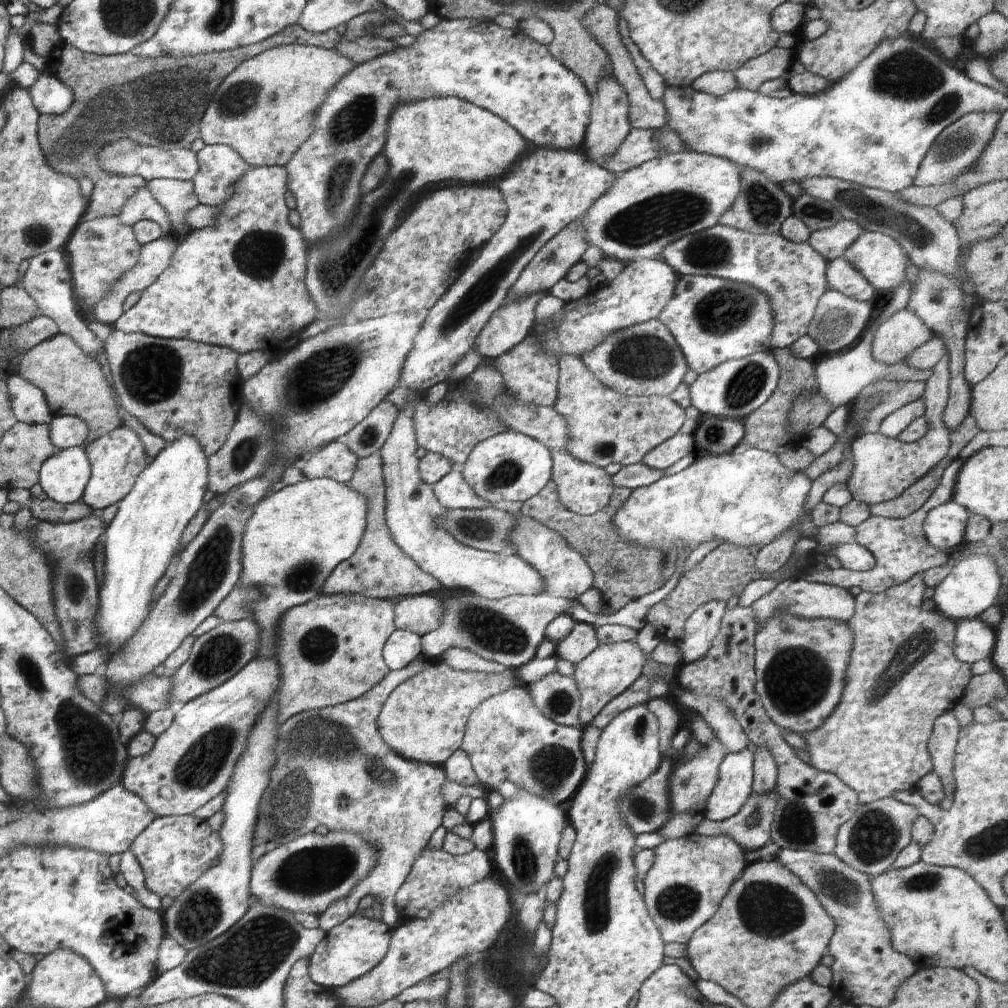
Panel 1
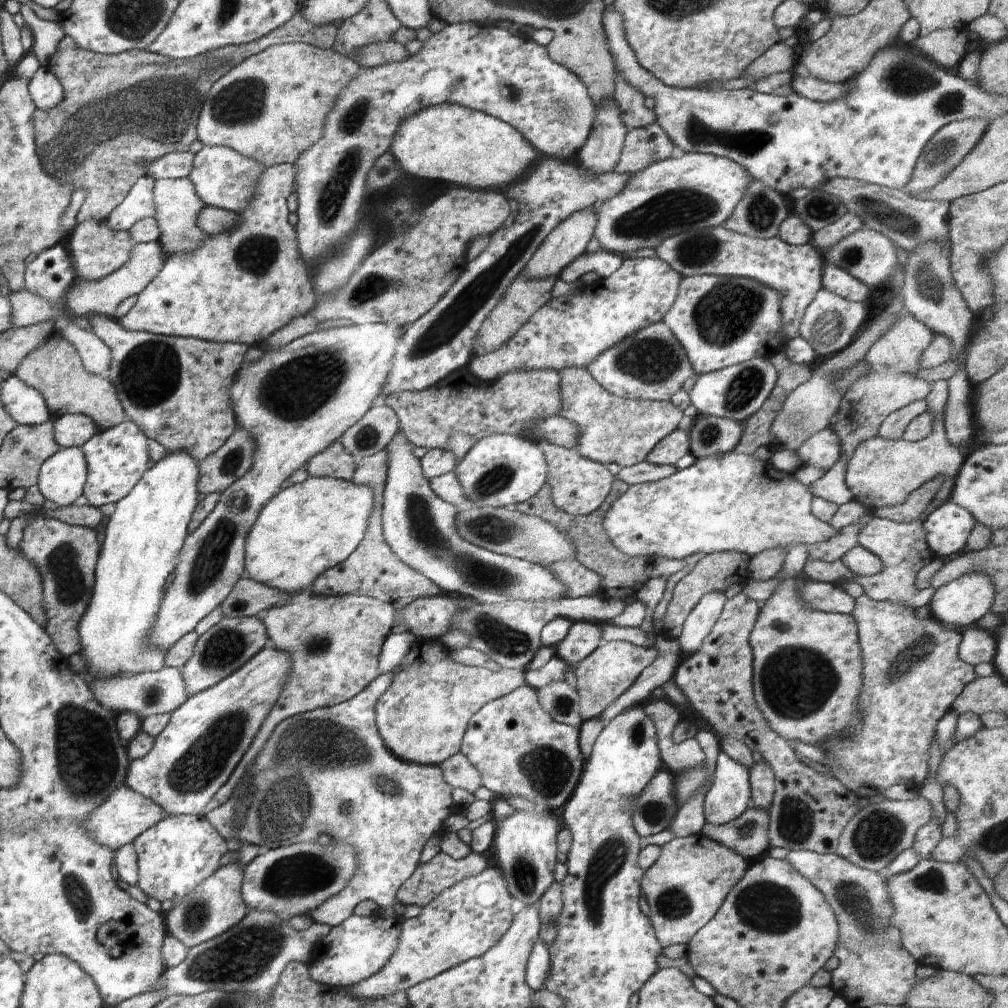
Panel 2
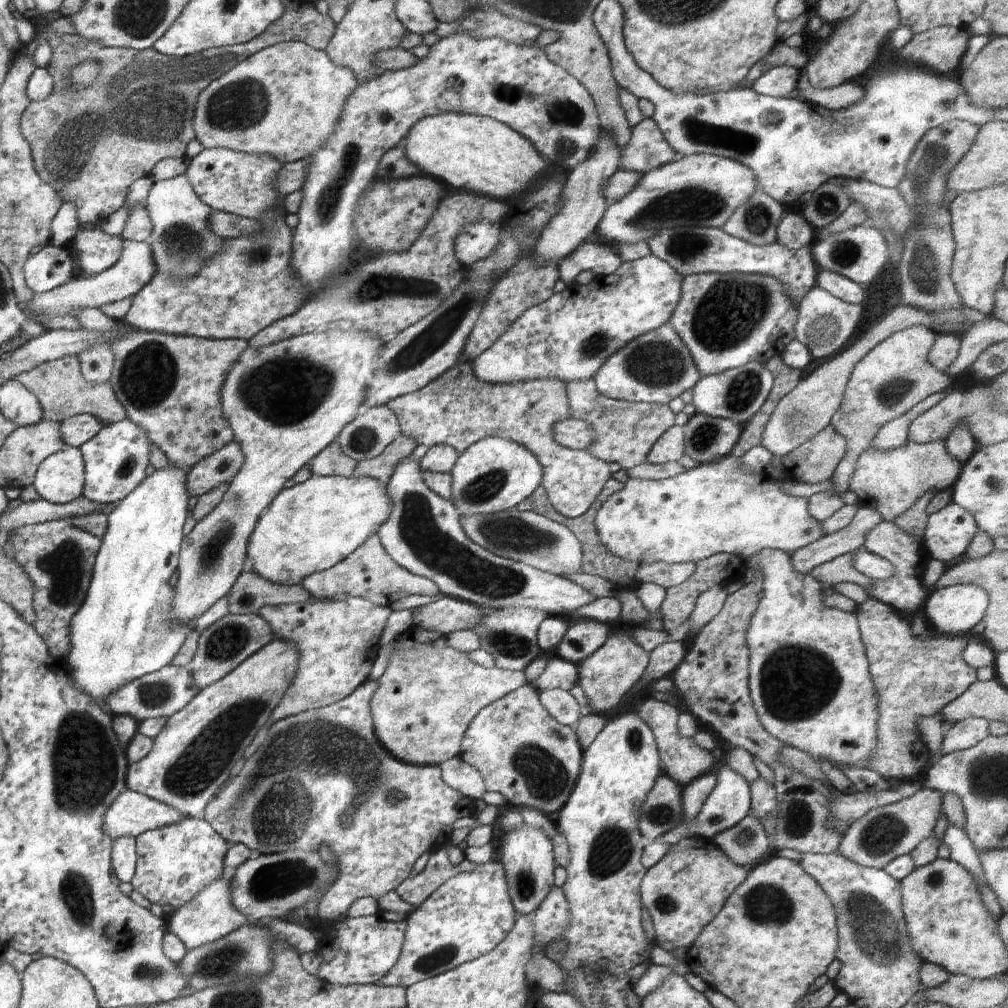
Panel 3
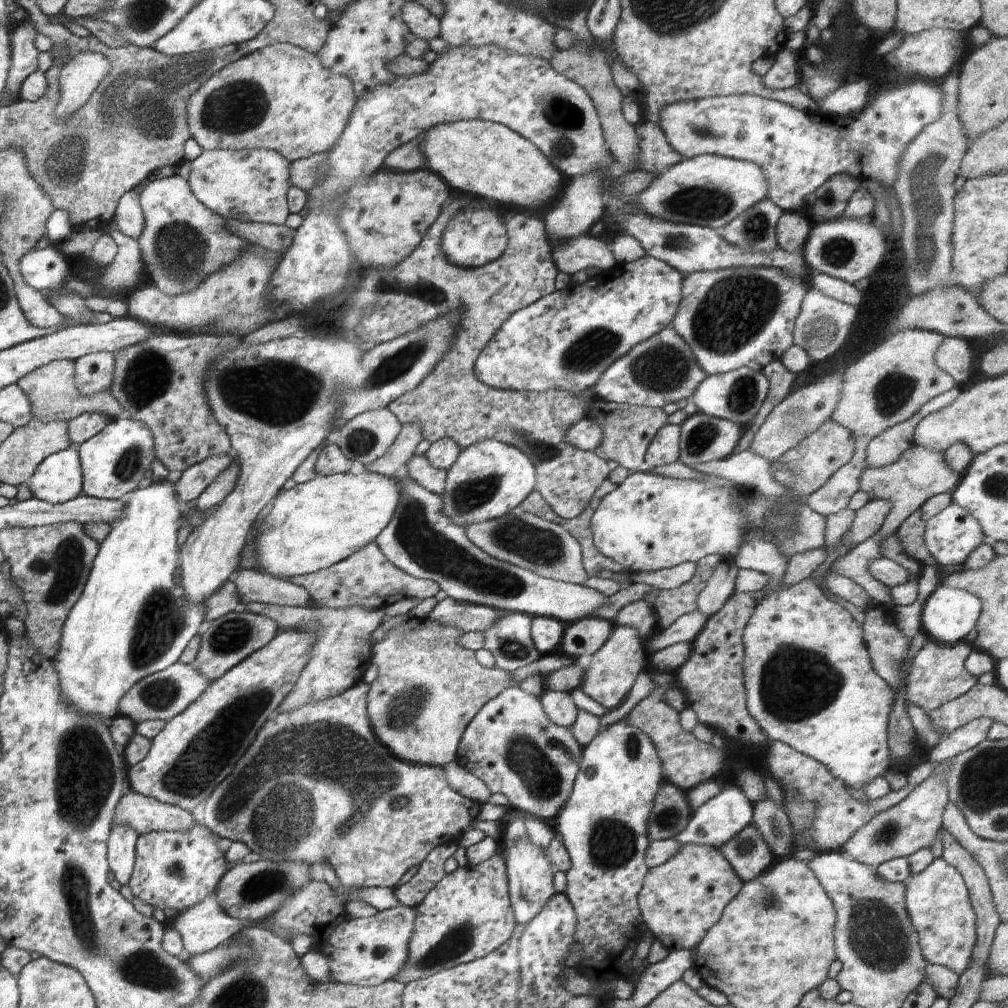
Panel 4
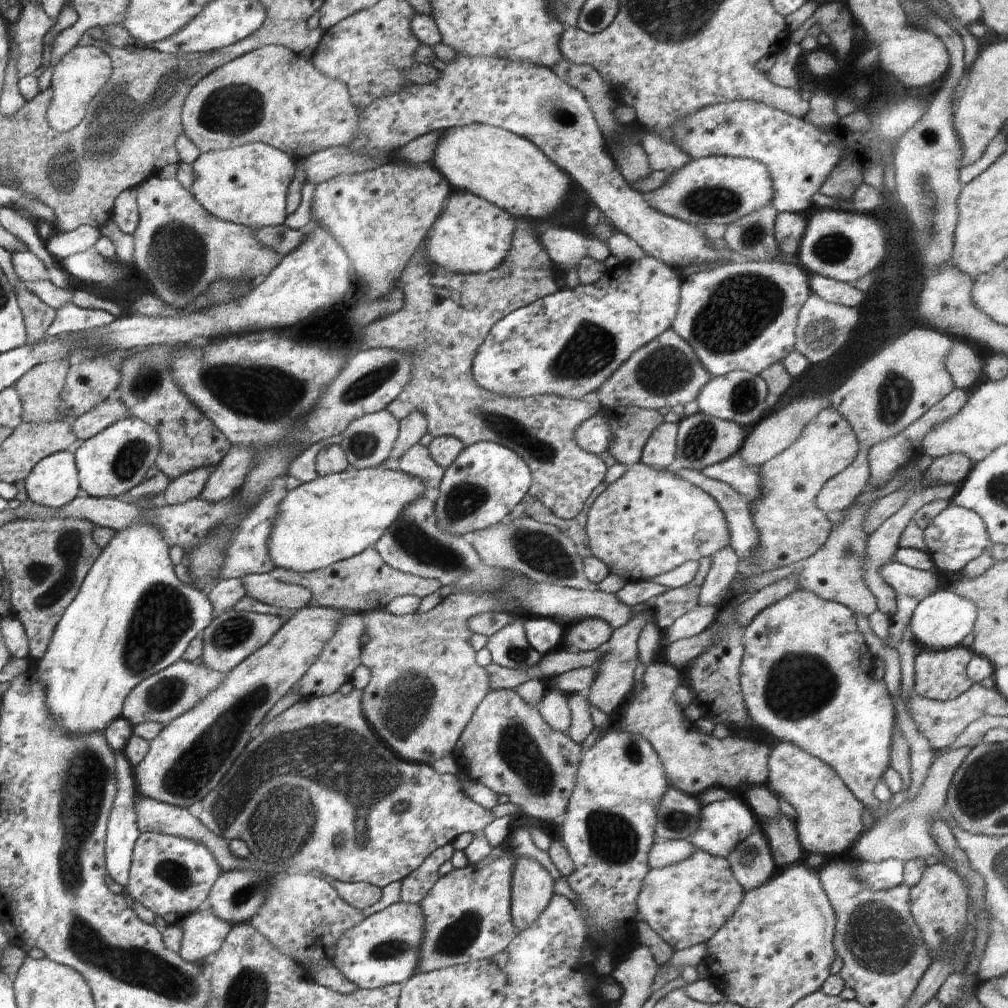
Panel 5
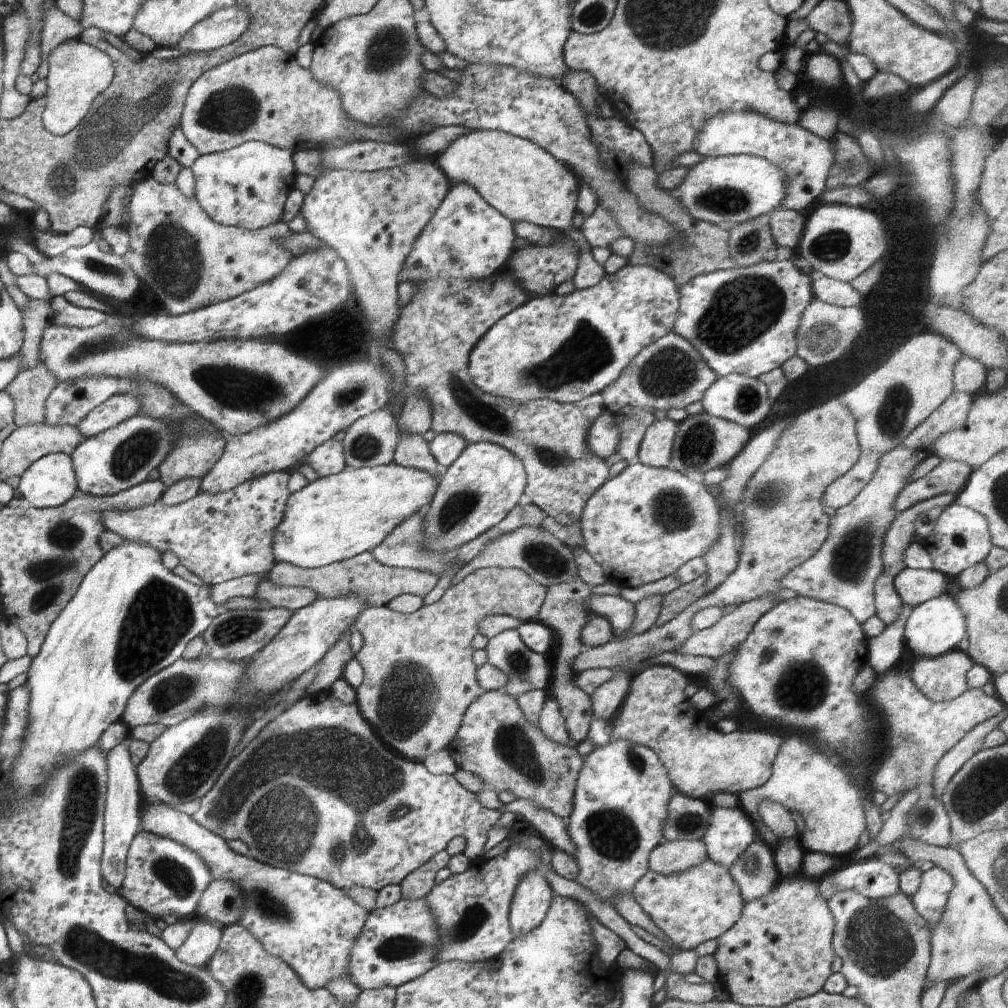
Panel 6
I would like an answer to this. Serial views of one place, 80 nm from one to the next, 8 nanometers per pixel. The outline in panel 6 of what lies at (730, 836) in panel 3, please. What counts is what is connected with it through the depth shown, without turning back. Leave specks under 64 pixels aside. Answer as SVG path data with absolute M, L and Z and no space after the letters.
M756 838L739 856L729 873L740 889L744 905L766 896L781 877L773 851L760 838Z

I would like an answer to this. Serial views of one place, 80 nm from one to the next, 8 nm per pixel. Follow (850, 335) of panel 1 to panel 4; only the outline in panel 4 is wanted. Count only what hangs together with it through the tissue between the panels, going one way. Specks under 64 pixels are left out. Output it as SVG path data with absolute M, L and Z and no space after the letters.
M810 286L801 304L799 315L793 328L793 344L808 353L812 362L822 362L832 356L848 338L850 329L858 314L857 307L827 297Z

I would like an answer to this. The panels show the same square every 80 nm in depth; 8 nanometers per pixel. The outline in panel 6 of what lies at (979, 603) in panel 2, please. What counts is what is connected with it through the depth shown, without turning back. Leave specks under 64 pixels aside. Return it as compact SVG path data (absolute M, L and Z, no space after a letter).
M944 594L912 608L904 629L905 644L919 659L933 659L956 649L956 644L966 636L966 631L967 617L955 599Z

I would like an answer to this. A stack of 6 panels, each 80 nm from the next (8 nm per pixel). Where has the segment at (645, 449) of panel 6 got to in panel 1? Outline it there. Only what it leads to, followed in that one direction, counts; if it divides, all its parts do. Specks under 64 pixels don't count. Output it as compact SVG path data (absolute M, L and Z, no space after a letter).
M678 431L674 436L655 446L650 452L644 455L642 464L650 468L664 471L668 466L672 466L677 460L684 458L690 452L696 452L693 435L682 434Z

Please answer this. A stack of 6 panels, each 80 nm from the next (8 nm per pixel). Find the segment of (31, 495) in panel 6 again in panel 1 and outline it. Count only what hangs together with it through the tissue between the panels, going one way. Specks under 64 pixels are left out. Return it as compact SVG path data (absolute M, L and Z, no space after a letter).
M82 447L59 449L39 470L39 483L48 499L60 504L80 501L90 478L91 461Z

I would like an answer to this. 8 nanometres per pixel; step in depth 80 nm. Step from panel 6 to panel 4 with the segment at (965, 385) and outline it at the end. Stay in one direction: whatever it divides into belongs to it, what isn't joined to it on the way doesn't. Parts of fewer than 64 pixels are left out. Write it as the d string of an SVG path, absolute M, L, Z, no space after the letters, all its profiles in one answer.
M945 337L945 341L936 351L936 364L950 376L953 376L958 388L970 380L971 361L974 358L971 350L966 339Z

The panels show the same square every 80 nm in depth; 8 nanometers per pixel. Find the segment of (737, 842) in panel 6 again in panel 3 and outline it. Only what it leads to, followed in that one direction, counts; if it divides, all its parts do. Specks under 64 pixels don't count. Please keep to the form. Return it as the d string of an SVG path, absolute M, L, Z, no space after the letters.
M724 764L717 771L717 783L714 790L707 796L702 805L701 811L691 821L680 823L676 828L669 830L658 840L664 841L669 845L676 844L682 839L691 837L701 837L702 839L712 839L721 832L736 826L746 815L751 812L751 792L750 786L739 774L733 771L728 765Z

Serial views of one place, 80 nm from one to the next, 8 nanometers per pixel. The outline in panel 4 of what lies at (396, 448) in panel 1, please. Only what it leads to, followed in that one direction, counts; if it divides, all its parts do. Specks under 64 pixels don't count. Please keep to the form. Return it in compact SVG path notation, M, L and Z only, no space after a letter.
M403 470L398 474L398 480L403 486L398 506L388 526L375 538L375 543L384 553L384 556L402 572L417 579L430 579L437 582L439 587L447 592L448 597L453 598L457 602L461 600L462 603L470 605L484 605L485 607L494 607L510 613L526 613L532 617L552 617L562 622L572 622L592 617L599 608L608 604L606 595L585 585L575 585L574 583L565 583L564 581L546 578L536 574L534 571L526 570L516 565L509 565L488 556L488 554L468 540L464 528L460 525L455 525L443 513L443 500L440 495L428 492L423 486L413 481Z

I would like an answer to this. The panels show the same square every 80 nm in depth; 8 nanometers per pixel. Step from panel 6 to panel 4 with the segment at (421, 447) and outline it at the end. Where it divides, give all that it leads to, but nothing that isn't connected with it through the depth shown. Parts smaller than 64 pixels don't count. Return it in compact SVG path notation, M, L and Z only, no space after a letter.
M414 453L403 471L428 492L440 496L444 492L447 471L430 465L426 455Z

